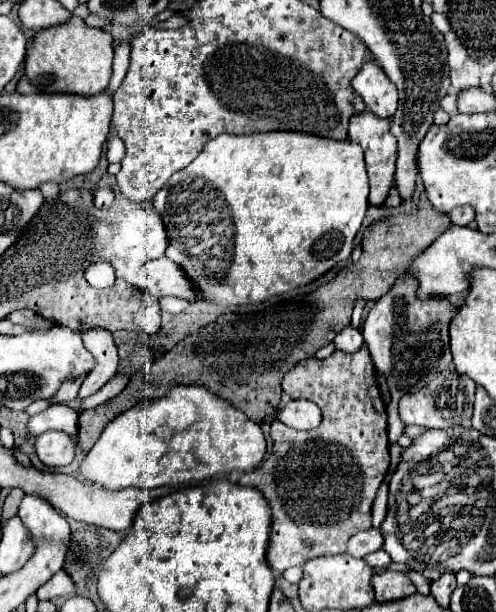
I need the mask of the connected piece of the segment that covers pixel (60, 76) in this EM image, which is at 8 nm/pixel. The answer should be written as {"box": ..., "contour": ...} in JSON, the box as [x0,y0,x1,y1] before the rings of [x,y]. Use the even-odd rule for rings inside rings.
{"box":[17,17,113,97],"contour":[[[75,17],[67,25],[39,31],[27,51],[25,75],[17,83],[17,93],[71,93],[93,97],[107,89],[113,75],[113,39],[103,29],[85,27],[83,19]]]}

